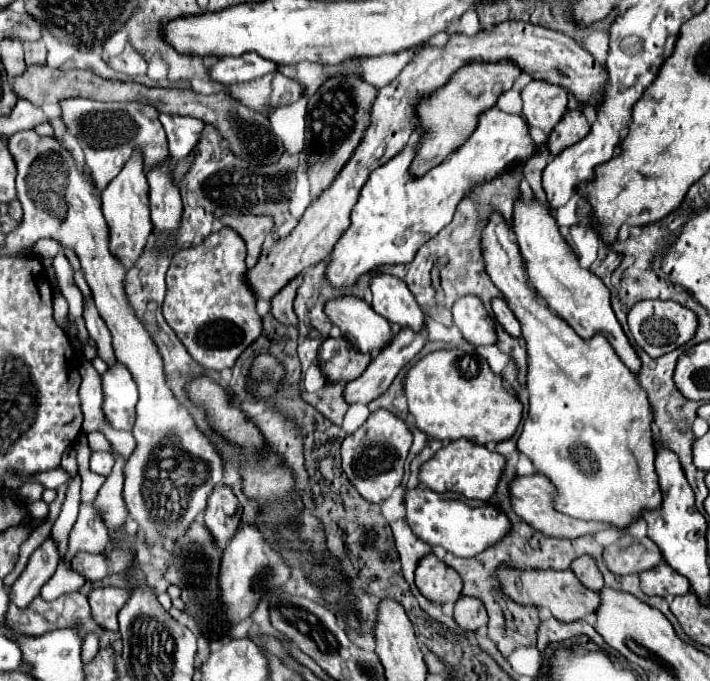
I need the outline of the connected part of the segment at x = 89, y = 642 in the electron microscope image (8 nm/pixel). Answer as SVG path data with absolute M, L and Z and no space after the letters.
M86 636L82 644L82 662L90 664L98 654L98 638L96 636Z

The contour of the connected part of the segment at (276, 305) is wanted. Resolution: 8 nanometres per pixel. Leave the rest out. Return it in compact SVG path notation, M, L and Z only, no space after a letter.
M302 274L296 276L294 280L290 280L274 298L272 298L272 316L276 320L280 320L282 324L298 324L298 318L294 314L294 298L296 298L296 292L302 284Z

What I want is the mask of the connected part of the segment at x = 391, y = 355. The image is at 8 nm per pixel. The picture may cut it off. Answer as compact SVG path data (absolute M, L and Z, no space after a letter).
M410 328L400 330L394 340L390 342L390 348L384 348L378 356L374 356L374 360L368 364L368 368L364 370L362 376L358 376L356 380L348 382L348 386L344 388L344 400L348 404L370 404L374 398L378 398L380 394L384 394L388 390L388 386L392 384L392 380L398 376L398 372L422 350L422 346L428 340L428 332L422 330L420 334L410 332Z

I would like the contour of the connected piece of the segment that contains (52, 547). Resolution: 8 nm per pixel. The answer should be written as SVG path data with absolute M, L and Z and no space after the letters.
M48 536L30 556L26 570L20 574L20 578L14 582L12 590L10 590L10 600L24 608L28 606L38 594L44 582L48 582L48 578L56 572L56 566L60 562L60 552L58 552L58 544L54 542L52 536Z

